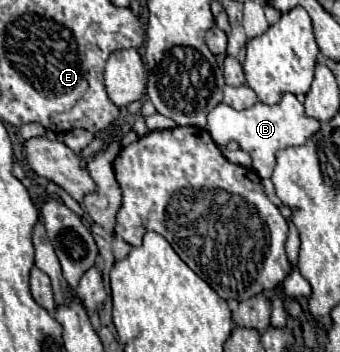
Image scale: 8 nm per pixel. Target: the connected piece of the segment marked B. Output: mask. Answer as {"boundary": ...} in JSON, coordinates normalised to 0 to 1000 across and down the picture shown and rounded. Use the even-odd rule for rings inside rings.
{"boundary":[[[841,264],[829,276],[829,287],[818,298],[800,298],[800,304],[759,287],[735,310],[694,315],[688,304],[676,304],[665,293],[641,293],[618,315],[612,355],[606,355],[606,372],[618,378],[618,389],[629,395],[635,412],[665,412],[671,401],[694,401],[706,412],[706,423],[741,446],[747,486],[776,509],[800,497],[812,435],[824,423],[894,412],[935,366],[941,366],[941,349],[929,338],[900,332],[894,298],[853,264]]]}

